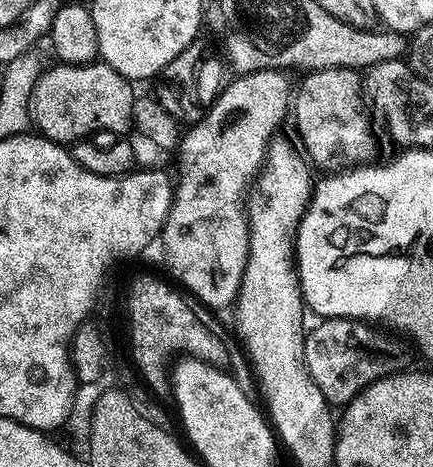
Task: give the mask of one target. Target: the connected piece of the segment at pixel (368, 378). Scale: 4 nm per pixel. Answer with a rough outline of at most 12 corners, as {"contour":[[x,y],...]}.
{"contour":[[329,318],[305,335],[305,366],[344,408],[398,369],[357,354],[358,323]]}

